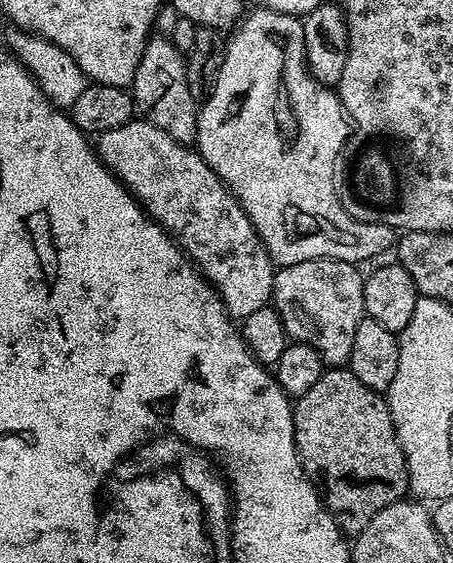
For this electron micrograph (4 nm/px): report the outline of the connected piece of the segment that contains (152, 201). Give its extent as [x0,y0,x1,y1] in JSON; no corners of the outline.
[94,118,277,322]

